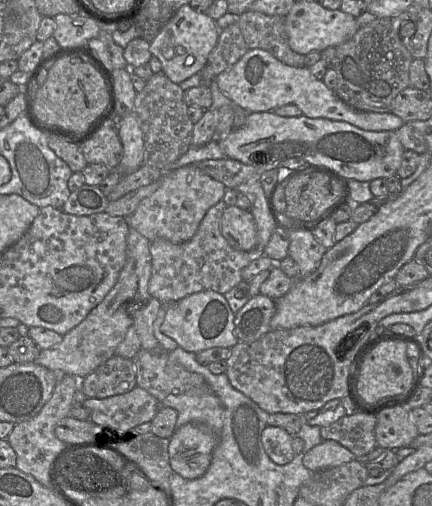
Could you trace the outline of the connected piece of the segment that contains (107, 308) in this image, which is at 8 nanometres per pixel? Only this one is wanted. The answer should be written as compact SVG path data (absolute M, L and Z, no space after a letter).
M129 228L126 263L114 287L86 318L63 335L62 341L50 349L42 349L35 362L58 374L69 374L78 379L93 372L115 355L127 330L133 325L134 313L150 298L148 284L152 271L150 241L138 231Z

